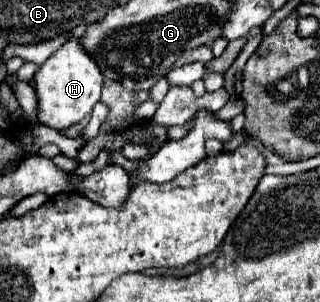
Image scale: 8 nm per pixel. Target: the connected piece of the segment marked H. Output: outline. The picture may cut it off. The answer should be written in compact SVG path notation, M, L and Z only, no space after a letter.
M70 38L34 74L34 90L38 96L38 122L54 130L66 130L78 124L84 116L92 112L94 104L100 100L102 82L104 76L100 74L96 62L82 50L78 38Z

